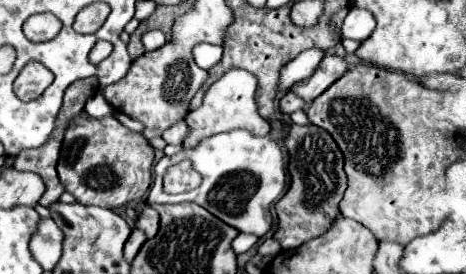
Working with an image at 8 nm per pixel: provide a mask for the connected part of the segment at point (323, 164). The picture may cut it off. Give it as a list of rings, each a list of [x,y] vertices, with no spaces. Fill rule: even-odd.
[[[291,125],[285,137],[289,151],[289,175],[291,183],[285,195],[277,201],[275,211],[279,217],[275,239],[283,249],[297,249],[303,243],[329,231],[331,223],[339,215],[339,201],[347,189],[347,177],[343,171],[343,153],[333,137],[317,125]]]

